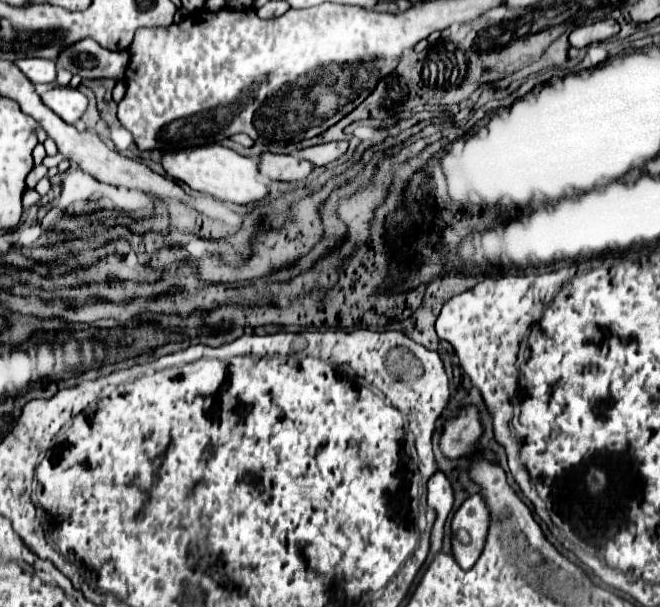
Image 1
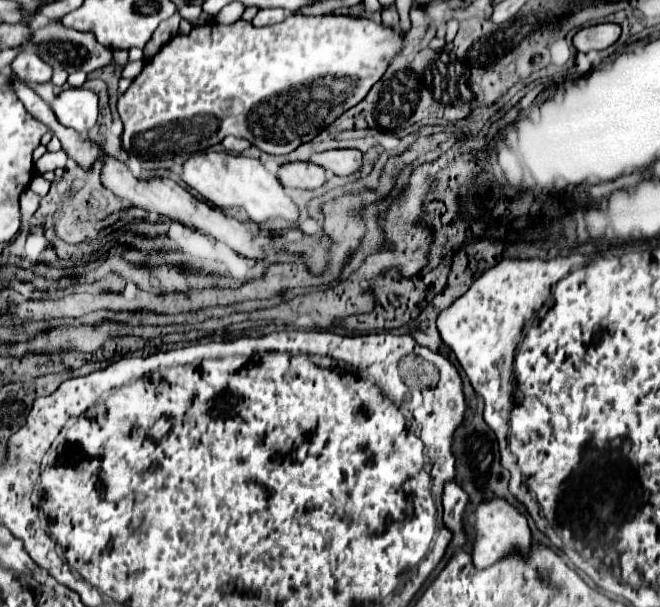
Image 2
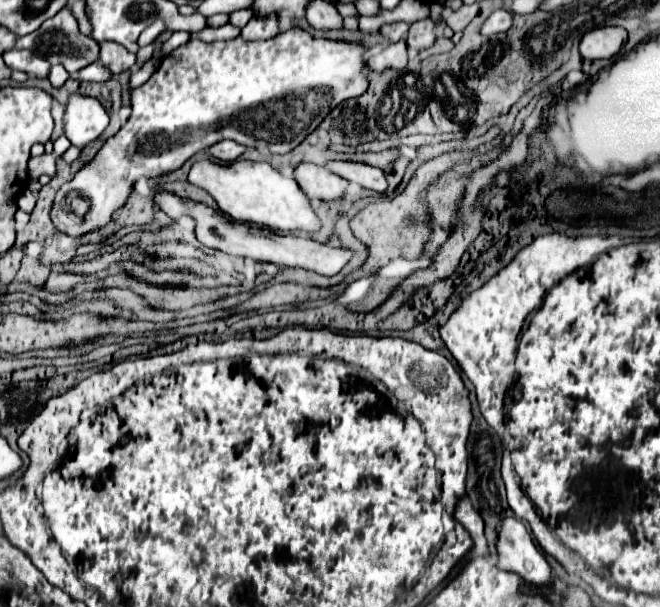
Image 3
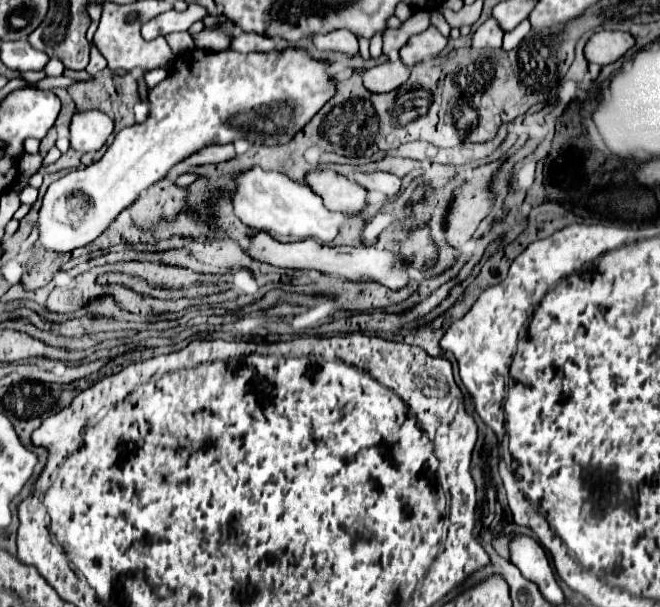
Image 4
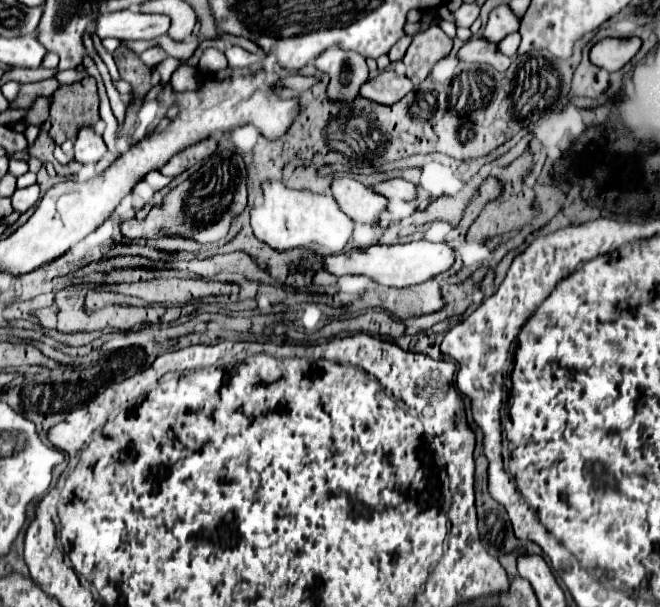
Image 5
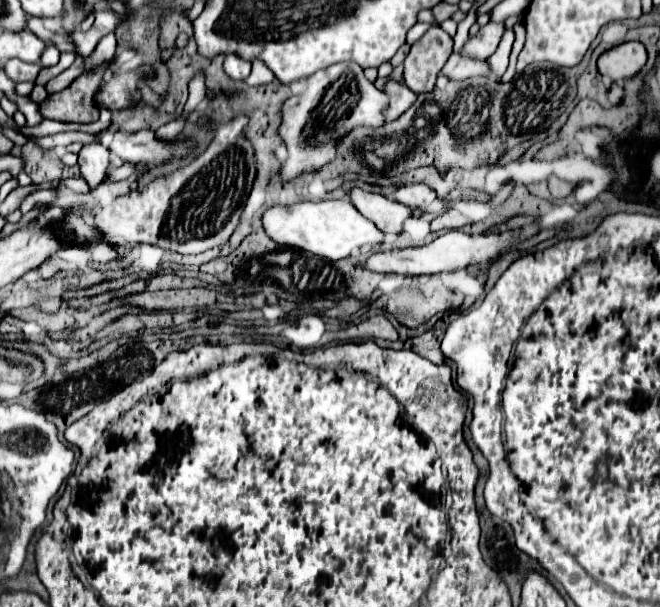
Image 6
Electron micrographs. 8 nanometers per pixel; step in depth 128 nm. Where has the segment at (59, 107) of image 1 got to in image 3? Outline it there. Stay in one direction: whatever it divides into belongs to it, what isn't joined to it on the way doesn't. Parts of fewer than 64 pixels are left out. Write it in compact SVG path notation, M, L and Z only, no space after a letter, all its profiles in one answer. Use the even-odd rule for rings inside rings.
M72 94L64 112L64 134L74 146L82 148L104 132L108 120L106 110L96 98Z

